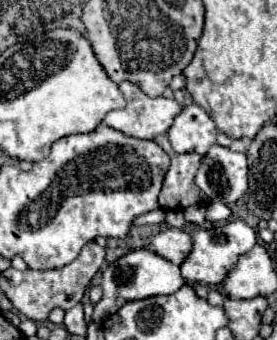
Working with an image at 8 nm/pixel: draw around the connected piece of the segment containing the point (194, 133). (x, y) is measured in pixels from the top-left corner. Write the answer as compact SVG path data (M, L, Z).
M190 104L176 116L168 130L168 138L178 154L196 152L202 156L216 142L216 124L204 108Z

